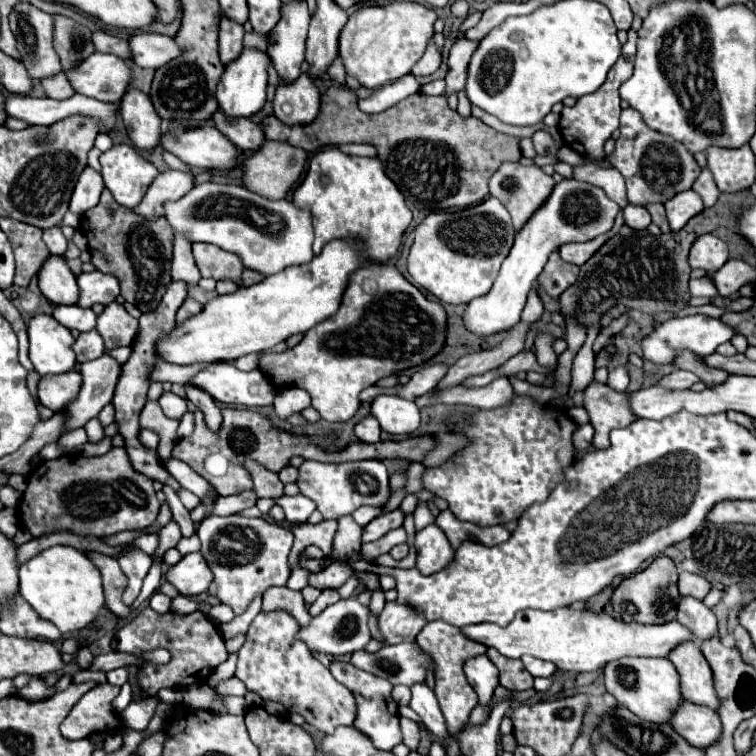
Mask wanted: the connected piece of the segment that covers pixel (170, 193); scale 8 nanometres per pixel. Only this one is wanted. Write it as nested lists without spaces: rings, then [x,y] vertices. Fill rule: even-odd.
[[[169,169],[163,171],[155,177],[155,181],[151,183],[147,195],[143,197],[143,201],[135,207],[135,211],[139,211],[139,215],[147,215],[147,217],[159,217],[163,215],[163,203],[169,199],[179,199],[183,197],[195,183],[195,173],[193,171],[177,171],[177,169]]]

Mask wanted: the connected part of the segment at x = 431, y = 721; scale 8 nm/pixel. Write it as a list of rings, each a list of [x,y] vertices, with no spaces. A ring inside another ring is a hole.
[[[415,683],[411,687],[411,693],[413,693],[413,697],[411,697],[409,707],[421,717],[425,727],[439,737],[447,737],[445,719],[443,719],[443,713],[439,709],[439,705],[437,705],[433,689],[427,683]]]

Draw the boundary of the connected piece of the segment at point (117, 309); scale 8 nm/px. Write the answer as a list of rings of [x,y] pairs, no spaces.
[[[113,301],[97,317],[97,331],[105,341],[105,349],[131,345],[137,335],[137,319],[131,317],[123,305]]]

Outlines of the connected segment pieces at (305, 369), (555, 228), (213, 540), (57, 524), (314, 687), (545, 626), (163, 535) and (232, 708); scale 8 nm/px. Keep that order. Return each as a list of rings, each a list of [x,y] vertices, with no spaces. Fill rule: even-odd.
[[[369,263],[351,275],[341,307],[333,317],[311,327],[293,349],[283,353],[263,353],[259,357],[259,367],[267,371],[277,389],[301,387],[309,391],[311,405],[323,419],[347,421],[355,415],[359,393],[363,389],[375,385],[381,377],[415,367],[439,353],[445,341],[445,321],[445,309],[439,303],[425,299],[425,295],[411,285],[393,263]]]
[[[563,179],[557,183],[547,197],[547,201],[531,215],[531,219],[517,231],[515,243],[501,265],[499,277],[493,283],[491,291],[473,299],[463,315],[465,327],[477,335],[491,335],[503,329],[511,329],[519,323],[521,311],[525,307],[527,295],[543,271],[549,255],[557,251],[565,243],[589,241],[597,235],[603,235],[613,229],[615,215],[619,213],[619,205],[611,201],[601,187],[595,187],[577,179]]]
[[[241,515],[207,517],[201,521],[197,535],[201,539],[201,553],[207,559],[215,579],[209,593],[221,603],[229,605],[235,615],[241,615],[257,593],[271,585],[285,585],[289,579],[289,553],[293,547],[293,533],[269,525],[265,519],[247,519]]]
[[[113,447],[109,453],[99,457],[85,457],[81,453],[61,455],[51,461],[41,461],[27,475],[27,489],[17,509],[17,517],[23,529],[27,529],[33,537],[71,531],[83,537],[105,537],[115,535],[125,529],[145,529],[155,523],[159,513],[159,501],[153,489],[153,481],[143,473],[135,471],[125,447]]]
[[[283,609],[261,611],[253,619],[245,643],[237,653],[239,661],[235,675],[249,691],[259,693],[263,699],[281,703],[289,713],[299,713],[309,725],[329,735],[339,725],[353,725],[355,699],[353,693],[335,681],[331,671],[311,655],[307,645],[297,639],[299,629],[297,619]]]
[[[561,607],[561,609],[553,609],[553,611],[519,611],[519,615],[515,615],[515,619],[507,627],[499,627],[495,623],[481,623],[475,627],[461,627],[461,631],[467,639],[477,641],[485,647],[495,647],[505,657],[519,659],[521,655],[533,655],[533,657],[555,663],[557,669],[573,671],[573,673],[597,671],[597,669],[605,667],[607,663],[621,659],[625,655],[629,655],[629,657],[667,657],[677,645],[695,639],[695,635],[691,631],[687,631],[687,627],[681,625],[679,621],[671,621],[671,623],[663,623],[663,625],[633,625],[633,623],[623,623],[605,613],[575,611],[569,607]]]
[[[171,519],[171,521],[163,527],[163,531],[159,531],[159,547],[157,547],[155,555],[159,555],[159,557],[161,557],[167,549],[175,547],[175,545],[179,543],[179,539],[181,539],[179,525],[177,525],[177,521],[175,521],[175,519]]]
[[[221,697],[221,701],[223,701],[225,709],[233,715],[245,715],[245,711],[247,711],[247,703],[243,697]]]

